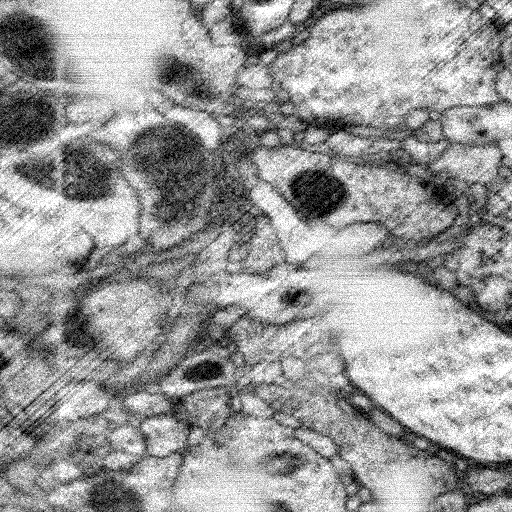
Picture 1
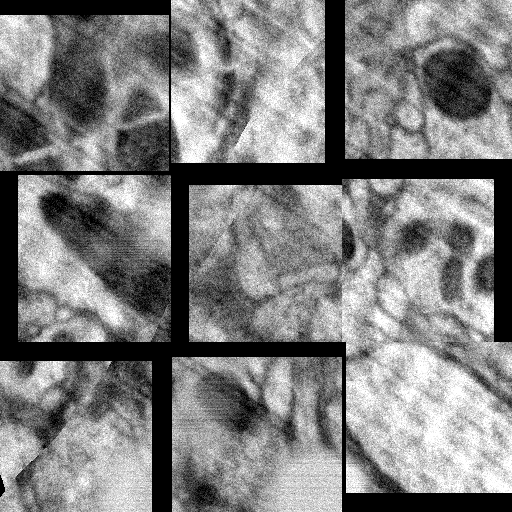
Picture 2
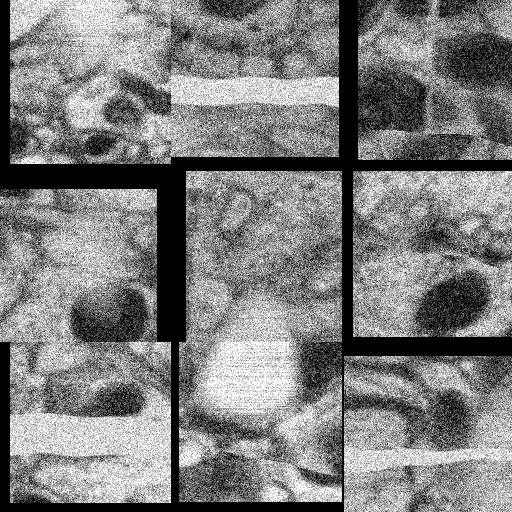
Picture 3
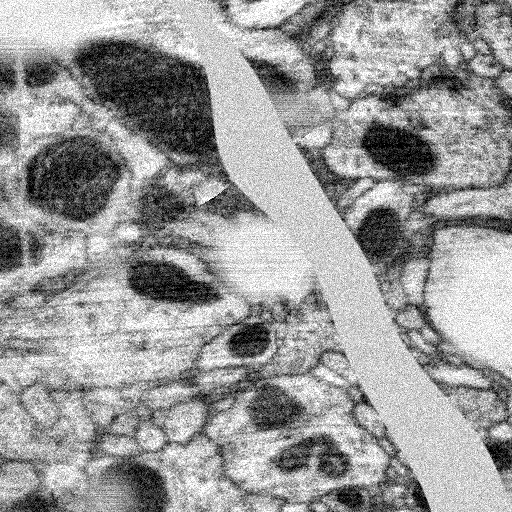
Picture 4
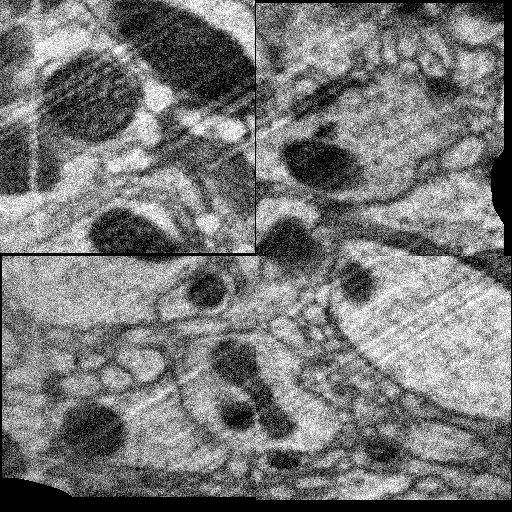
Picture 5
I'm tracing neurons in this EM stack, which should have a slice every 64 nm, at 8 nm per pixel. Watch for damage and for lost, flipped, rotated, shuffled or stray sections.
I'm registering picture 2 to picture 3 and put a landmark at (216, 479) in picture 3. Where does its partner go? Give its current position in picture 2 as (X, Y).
(222, 298)

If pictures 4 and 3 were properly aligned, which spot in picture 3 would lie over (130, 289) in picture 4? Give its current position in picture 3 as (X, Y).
(144, 409)

